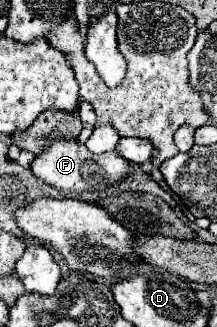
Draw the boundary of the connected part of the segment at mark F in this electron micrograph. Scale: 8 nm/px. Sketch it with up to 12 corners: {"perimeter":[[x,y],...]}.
{"perimeter":[[52,140],[32,172],[62,192],[106,190],[130,162]]}

